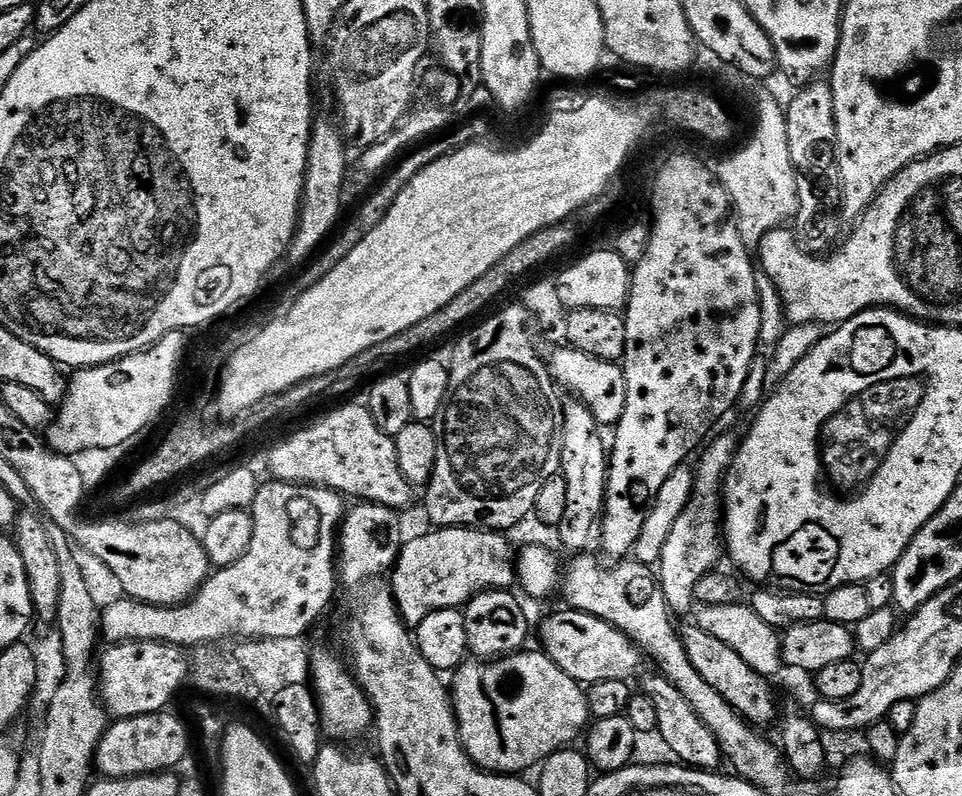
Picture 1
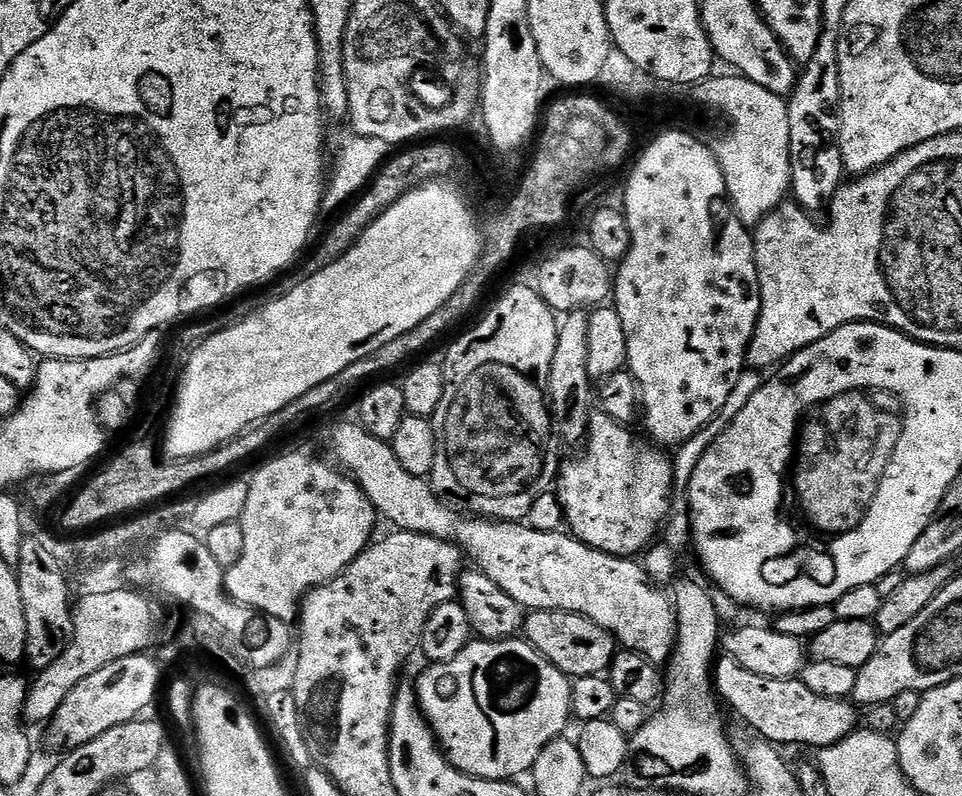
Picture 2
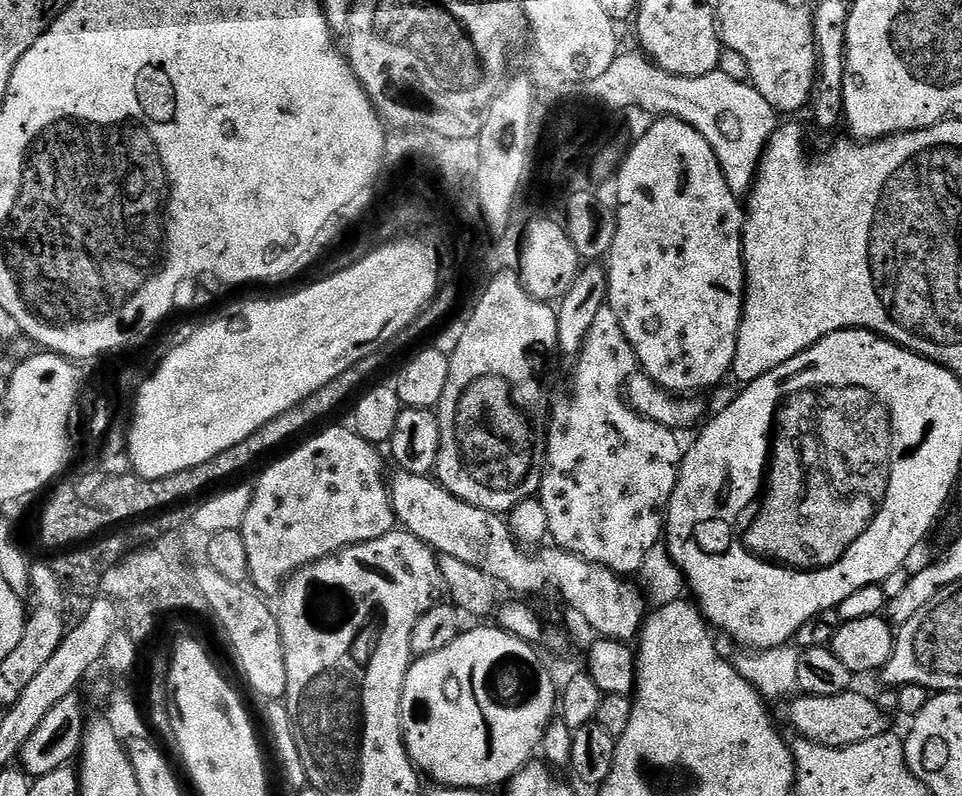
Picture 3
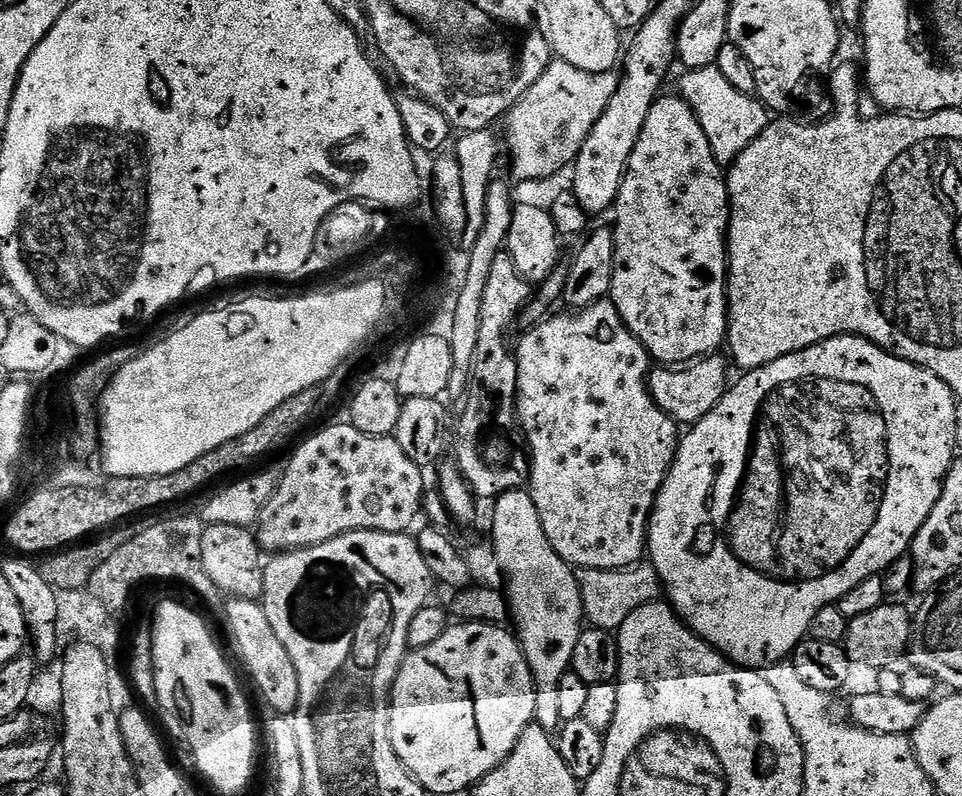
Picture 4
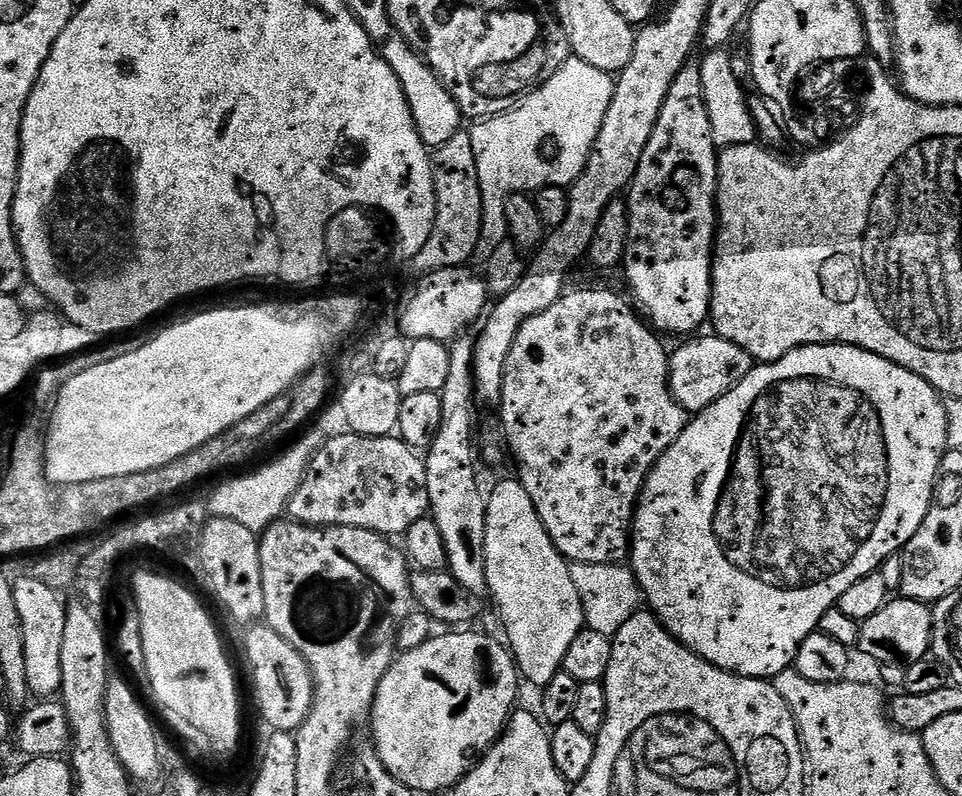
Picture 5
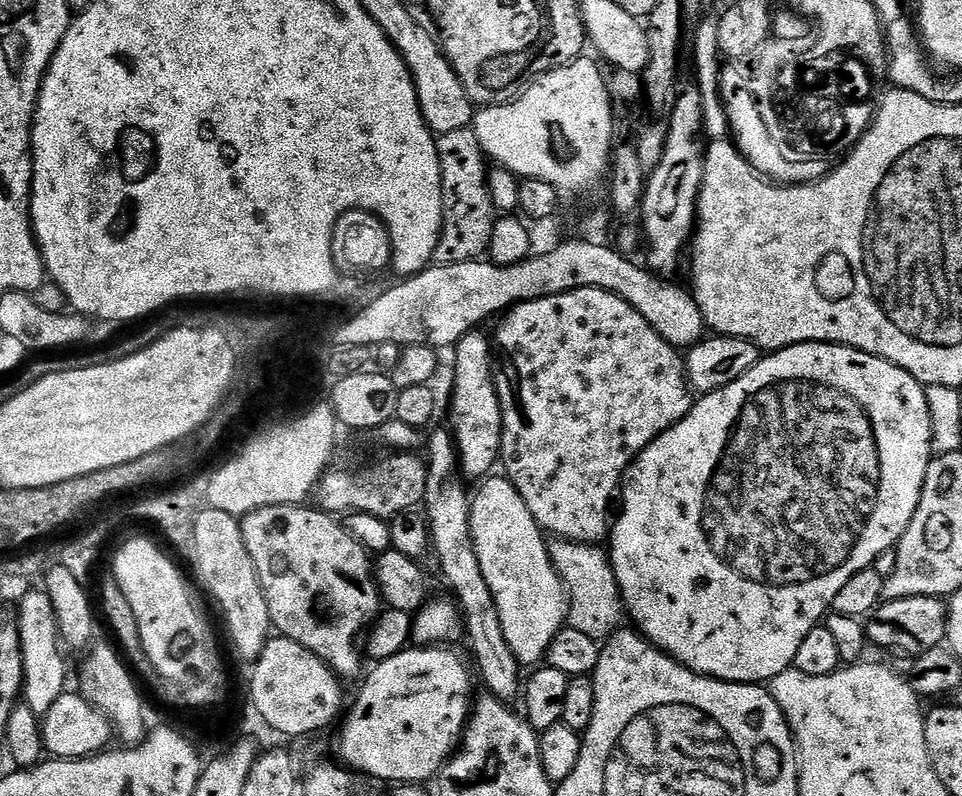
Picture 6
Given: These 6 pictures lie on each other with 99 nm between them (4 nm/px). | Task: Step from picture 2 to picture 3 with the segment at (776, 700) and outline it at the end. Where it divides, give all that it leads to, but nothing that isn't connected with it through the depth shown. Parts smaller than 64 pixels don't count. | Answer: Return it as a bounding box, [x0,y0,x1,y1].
[788,691,889,748]

